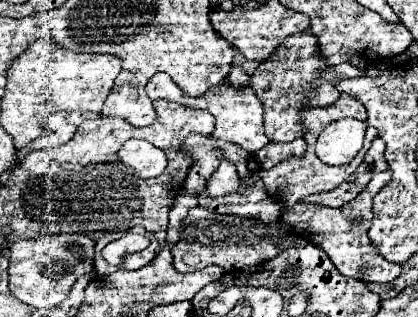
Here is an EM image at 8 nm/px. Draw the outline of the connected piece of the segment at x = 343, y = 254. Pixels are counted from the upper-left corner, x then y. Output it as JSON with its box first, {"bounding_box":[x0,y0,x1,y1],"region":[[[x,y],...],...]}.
{"bounding_box":[283,170,401,284],"region":[[[385,170],[377,176],[373,176],[373,180],[365,186],[365,190],[357,198],[353,198],[349,204],[343,204],[339,208],[297,204],[295,208],[285,212],[283,220],[297,236],[309,240],[311,244],[317,244],[331,258],[331,262],[335,264],[335,268],[343,276],[357,278],[357,280],[363,280],[363,282],[379,282],[379,284],[393,282],[401,274],[401,266],[379,256],[379,252],[373,250],[373,246],[369,244],[369,236],[367,236],[367,232],[371,228],[371,220],[373,220],[373,210],[371,210],[373,196],[389,180],[391,180],[391,172]]]}

